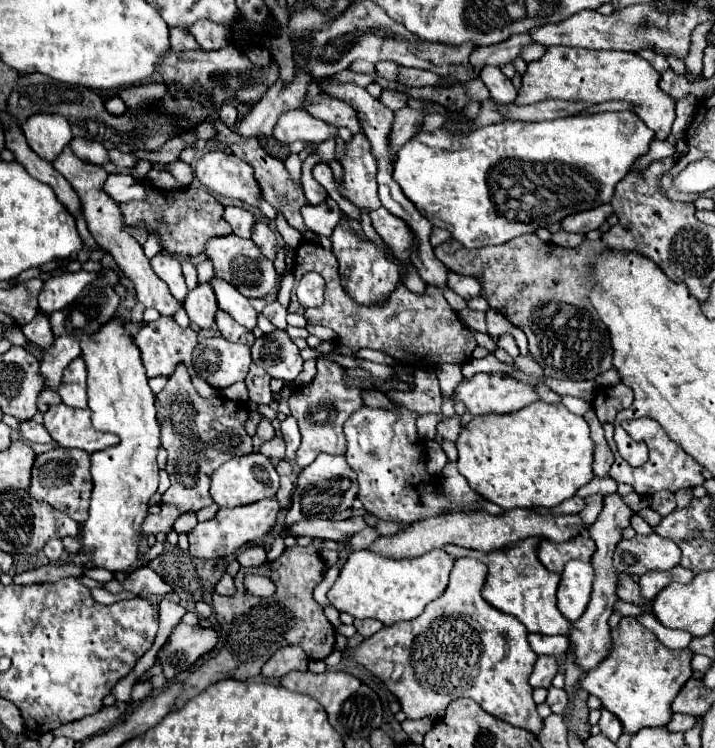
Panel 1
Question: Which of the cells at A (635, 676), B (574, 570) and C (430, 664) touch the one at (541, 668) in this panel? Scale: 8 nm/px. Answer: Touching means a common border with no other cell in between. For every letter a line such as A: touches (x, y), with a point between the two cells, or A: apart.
A: apart
B: apart
C: touches (531, 673)

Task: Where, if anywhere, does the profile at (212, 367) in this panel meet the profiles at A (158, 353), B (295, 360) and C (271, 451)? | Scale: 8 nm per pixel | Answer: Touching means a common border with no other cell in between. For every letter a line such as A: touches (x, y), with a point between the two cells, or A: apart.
A: touches (195, 369)
B: touches (251, 355)
C: apart

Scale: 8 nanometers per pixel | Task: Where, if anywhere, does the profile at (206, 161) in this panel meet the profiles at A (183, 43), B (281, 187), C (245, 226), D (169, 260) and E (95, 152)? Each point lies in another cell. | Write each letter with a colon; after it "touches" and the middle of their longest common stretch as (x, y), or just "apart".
A: apart
B: touches (253, 171)
C: touches (249, 208)
D: apart
E: apart

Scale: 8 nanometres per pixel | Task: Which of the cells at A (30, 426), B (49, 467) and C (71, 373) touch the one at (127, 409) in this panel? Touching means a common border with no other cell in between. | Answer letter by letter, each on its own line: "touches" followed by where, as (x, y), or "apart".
A: apart
B: touches (91, 489)
C: touches (86, 380)

